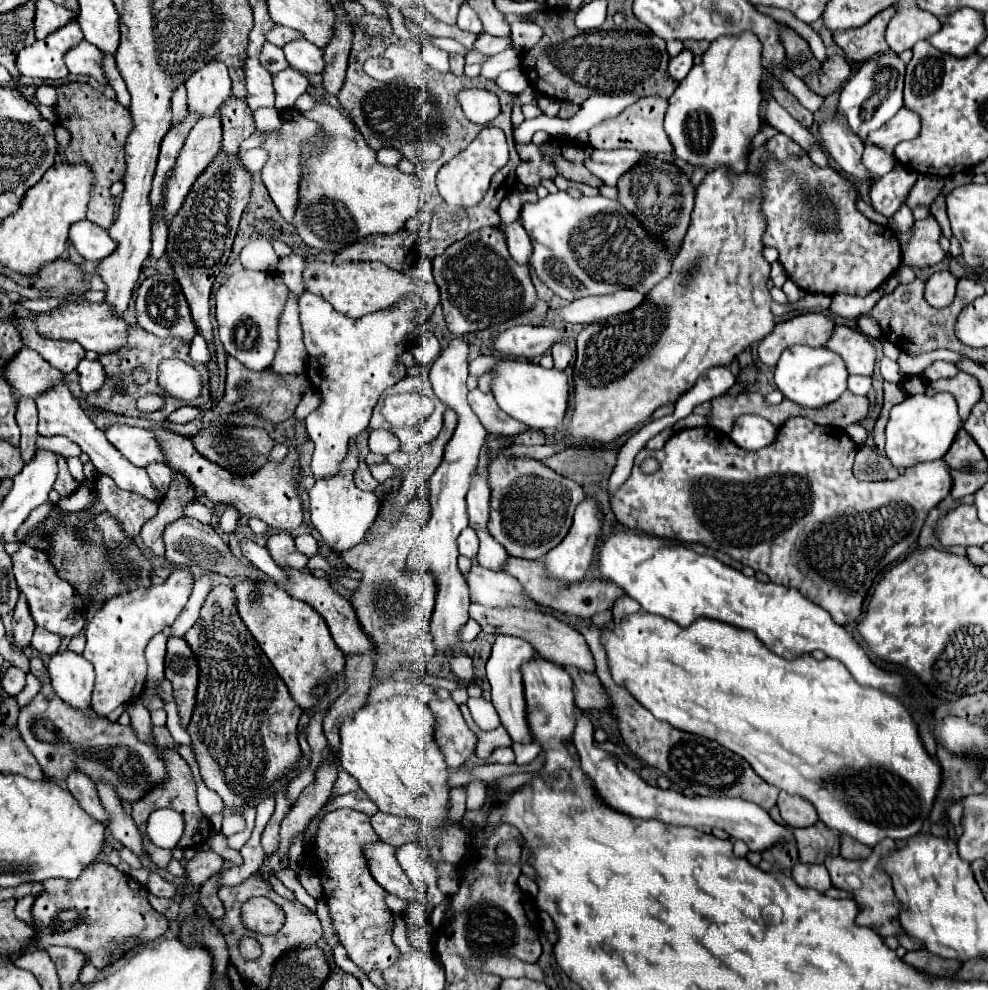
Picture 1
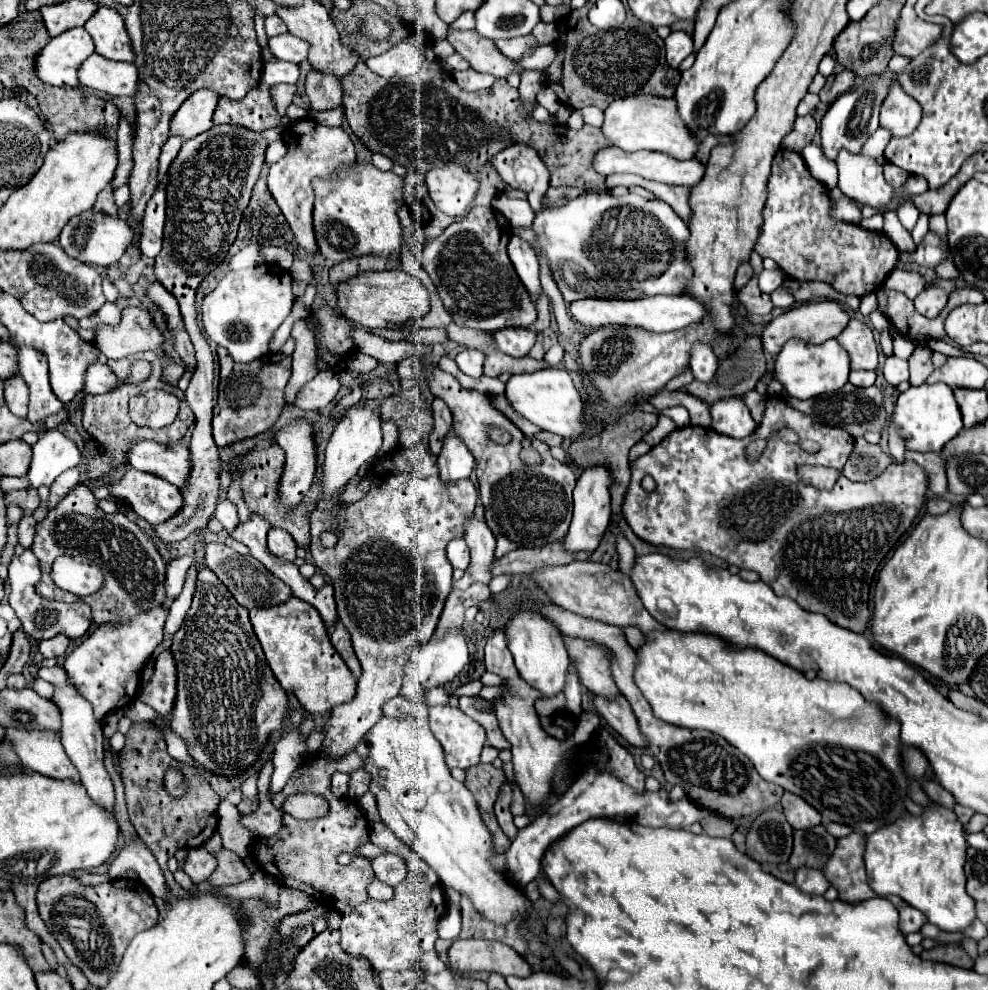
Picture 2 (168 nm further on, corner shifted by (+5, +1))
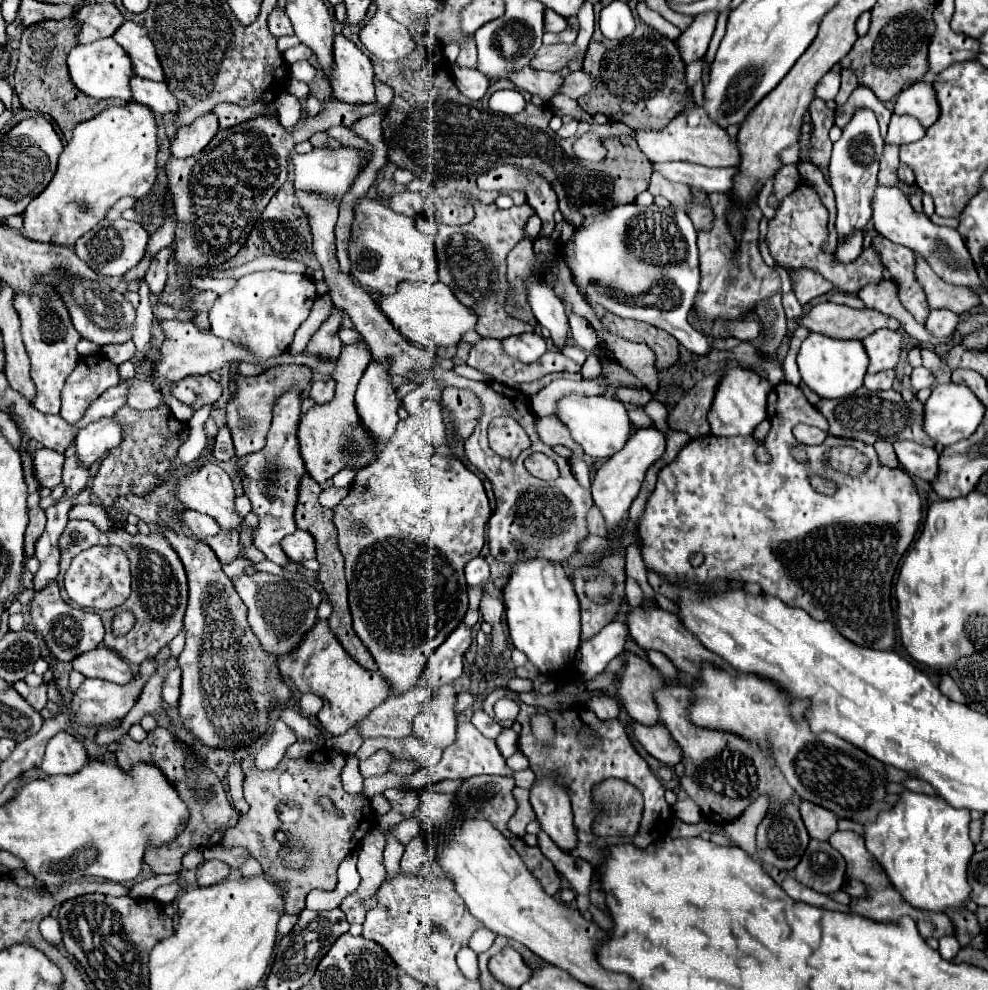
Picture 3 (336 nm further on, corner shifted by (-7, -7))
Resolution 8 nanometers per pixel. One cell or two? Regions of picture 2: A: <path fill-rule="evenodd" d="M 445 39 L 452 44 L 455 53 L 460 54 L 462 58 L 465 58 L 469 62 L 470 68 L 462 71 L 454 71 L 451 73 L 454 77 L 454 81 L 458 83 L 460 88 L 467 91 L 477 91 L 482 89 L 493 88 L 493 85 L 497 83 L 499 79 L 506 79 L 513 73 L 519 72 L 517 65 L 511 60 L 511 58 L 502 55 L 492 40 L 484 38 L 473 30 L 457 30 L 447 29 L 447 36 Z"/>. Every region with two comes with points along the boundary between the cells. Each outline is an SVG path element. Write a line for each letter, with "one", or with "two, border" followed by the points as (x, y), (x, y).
A: two, border (471, 67), (478, 71), (489, 72), (498, 79)

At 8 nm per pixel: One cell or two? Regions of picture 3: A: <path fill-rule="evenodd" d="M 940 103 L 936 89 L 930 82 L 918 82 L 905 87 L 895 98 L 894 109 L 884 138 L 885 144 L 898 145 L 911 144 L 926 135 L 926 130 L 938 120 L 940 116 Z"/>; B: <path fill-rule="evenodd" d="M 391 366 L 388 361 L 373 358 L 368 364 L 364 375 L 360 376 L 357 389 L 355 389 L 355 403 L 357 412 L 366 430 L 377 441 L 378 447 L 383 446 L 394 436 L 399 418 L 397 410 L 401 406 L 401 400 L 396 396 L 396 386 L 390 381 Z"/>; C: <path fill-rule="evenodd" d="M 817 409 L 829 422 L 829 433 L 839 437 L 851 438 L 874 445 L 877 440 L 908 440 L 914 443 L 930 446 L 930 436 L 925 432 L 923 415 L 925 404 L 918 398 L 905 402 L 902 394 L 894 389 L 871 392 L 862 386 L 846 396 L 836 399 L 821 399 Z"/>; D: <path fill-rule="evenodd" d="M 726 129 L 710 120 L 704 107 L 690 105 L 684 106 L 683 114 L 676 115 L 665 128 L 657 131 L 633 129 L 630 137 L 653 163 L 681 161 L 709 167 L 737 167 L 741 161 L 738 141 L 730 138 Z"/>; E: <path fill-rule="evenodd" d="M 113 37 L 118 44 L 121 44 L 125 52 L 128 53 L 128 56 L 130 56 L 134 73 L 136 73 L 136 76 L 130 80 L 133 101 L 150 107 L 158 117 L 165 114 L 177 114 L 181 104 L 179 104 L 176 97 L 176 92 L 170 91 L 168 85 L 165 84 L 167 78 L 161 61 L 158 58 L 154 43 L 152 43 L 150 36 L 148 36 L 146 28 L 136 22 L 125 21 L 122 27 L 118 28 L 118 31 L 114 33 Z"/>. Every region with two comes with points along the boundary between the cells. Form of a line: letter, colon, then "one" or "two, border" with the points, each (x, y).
A: two, border (894, 113), (913, 115), (926, 129)
B: one
C: one
D: one
E: two, border (136, 76), (150, 79), (164, 83)

